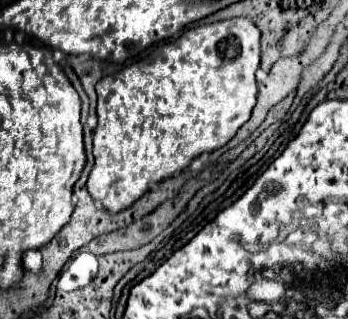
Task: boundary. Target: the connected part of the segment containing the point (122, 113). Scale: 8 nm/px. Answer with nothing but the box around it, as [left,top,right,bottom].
[86,16,262,212]

